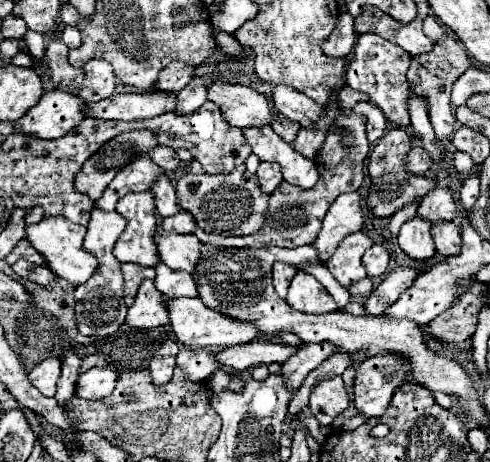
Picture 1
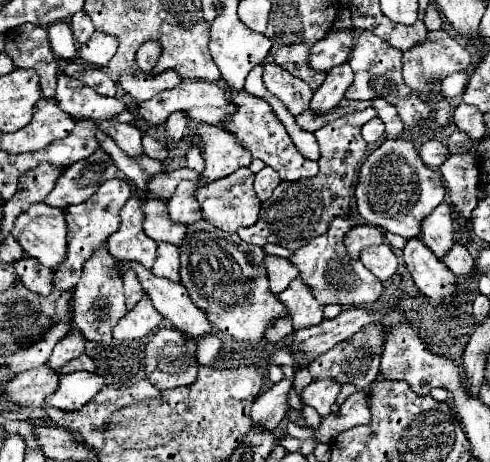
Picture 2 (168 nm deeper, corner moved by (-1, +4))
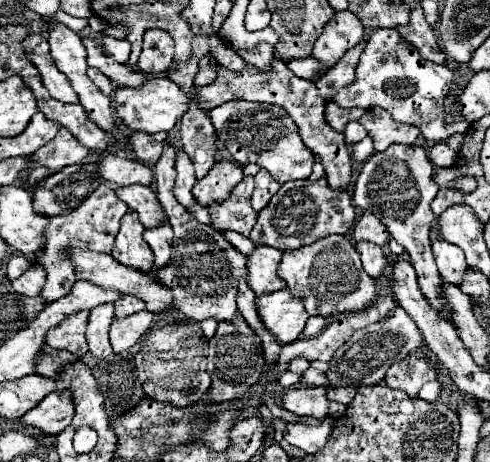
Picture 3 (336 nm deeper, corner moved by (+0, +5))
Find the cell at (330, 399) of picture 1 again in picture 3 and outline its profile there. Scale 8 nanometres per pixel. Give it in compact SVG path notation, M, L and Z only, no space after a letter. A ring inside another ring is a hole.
M298 387L290 389L282 399L284 409L296 415L310 415L316 419L328 417L330 399L326 397L326 387Z

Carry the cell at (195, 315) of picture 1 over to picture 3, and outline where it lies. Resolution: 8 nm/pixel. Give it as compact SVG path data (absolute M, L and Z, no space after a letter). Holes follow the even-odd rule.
M74 251L72 259L76 263L76 271L78 271L78 279L94 283L98 287L104 289L116 289L120 293L130 293L136 295L138 299L142 299L146 303L146 309L152 313L162 313L174 307L174 297L172 297L172 289L166 287L162 281L158 281L152 273L144 273L140 269L132 269L126 267L122 263L118 263L116 259L112 259L112 255L106 253L96 253L96 251Z

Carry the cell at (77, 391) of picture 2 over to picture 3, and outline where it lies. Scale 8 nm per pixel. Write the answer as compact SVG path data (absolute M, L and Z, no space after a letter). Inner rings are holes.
M52 391L32 411L22 417L22 423L42 429L44 435L62 433L74 417L70 391Z

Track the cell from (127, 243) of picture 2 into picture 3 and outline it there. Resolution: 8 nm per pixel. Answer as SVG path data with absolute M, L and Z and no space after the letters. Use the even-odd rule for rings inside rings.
M128 211L122 217L122 227L120 233L116 235L112 257L128 267L150 271L154 265L154 255L148 243L144 241L142 233L144 233L144 225L140 223L136 211Z

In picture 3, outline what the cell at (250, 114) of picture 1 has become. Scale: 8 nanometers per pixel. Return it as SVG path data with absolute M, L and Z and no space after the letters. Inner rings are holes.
M154 77L140 89L118 89L114 91L112 101L118 117L132 129L132 131L144 131L144 133L158 133L158 131L170 131L176 121L182 119L184 111L188 111L190 97L180 91L180 87L168 79L168 77Z

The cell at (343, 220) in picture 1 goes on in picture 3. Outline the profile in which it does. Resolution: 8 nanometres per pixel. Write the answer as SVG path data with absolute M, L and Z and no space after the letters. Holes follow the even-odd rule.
M330 235L312 245L286 251L280 263L280 277L302 299L310 315L334 317L340 313L358 313L368 309L378 297L374 279L364 273L356 247L344 235Z

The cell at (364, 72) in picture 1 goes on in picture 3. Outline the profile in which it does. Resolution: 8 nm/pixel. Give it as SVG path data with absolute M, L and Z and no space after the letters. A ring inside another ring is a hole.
M376 29L362 51L362 57L356 65L356 79L348 87L340 89L332 101L340 107L384 107L396 121L416 125L426 139L442 141L454 133L465 134L470 124L464 120L446 128L444 126L444 99L450 93L456 81L456 73L446 65L424 63L408 43L400 39L398 31Z

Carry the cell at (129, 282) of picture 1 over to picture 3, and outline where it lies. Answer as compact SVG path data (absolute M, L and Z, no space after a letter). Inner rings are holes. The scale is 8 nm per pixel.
M124 295L122 299L118 299L118 301L114 303L114 307L116 307L116 311L114 311L116 317L128 317L128 315L132 315L132 313L138 313L138 311L146 309L146 307L144 307L144 301L140 301L140 299L134 297L134 295Z

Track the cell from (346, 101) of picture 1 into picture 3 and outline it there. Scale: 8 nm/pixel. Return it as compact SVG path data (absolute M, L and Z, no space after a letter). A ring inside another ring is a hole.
M334 101L326 103L326 123L334 129L334 131L344 131L348 121L356 121L366 113L366 109L354 107L354 109L342 109L340 105L336 105Z

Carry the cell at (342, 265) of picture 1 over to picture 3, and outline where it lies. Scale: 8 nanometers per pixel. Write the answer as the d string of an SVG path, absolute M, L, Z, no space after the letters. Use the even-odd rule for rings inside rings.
M364 213L352 229L352 241L354 243L370 241L376 245L384 245L388 241L388 231L372 213Z

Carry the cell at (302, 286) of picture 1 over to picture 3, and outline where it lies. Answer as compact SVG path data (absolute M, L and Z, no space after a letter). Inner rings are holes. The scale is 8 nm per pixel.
M288 287L260 295L256 299L256 307L264 325L278 339L278 343L292 343L304 331L308 311L304 309L304 303L288 291Z

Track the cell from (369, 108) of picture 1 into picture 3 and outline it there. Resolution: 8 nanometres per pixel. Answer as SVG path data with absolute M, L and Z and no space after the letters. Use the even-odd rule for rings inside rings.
M366 135L360 143L356 143L352 147L352 155L354 155L356 161L366 161L368 155L372 155L372 151L374 151L374 145L372 145L372 137L370 135Z

